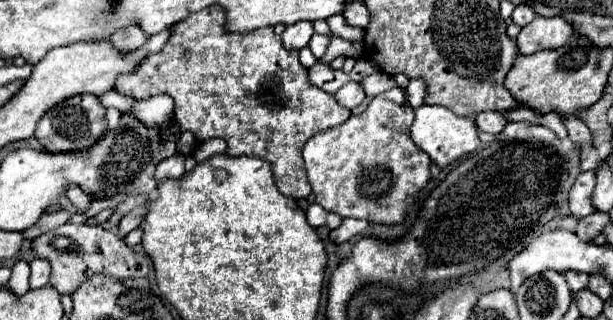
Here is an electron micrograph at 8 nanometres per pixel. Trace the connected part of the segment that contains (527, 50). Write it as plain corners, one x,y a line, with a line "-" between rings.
535,17
517,35
517,49
521,55
531,55
541,49
559,49
573,35
573,27
561,17

